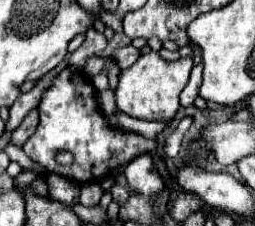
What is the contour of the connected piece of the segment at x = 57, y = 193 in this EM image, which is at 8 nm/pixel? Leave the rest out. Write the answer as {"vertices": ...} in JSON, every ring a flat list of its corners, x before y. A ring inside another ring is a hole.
{"vertices":[[49,174,47,184,49,184,49,198,59,200,63,204,75,204,79,200,79,186,71,186,71,182,67,182,67,178]]}

